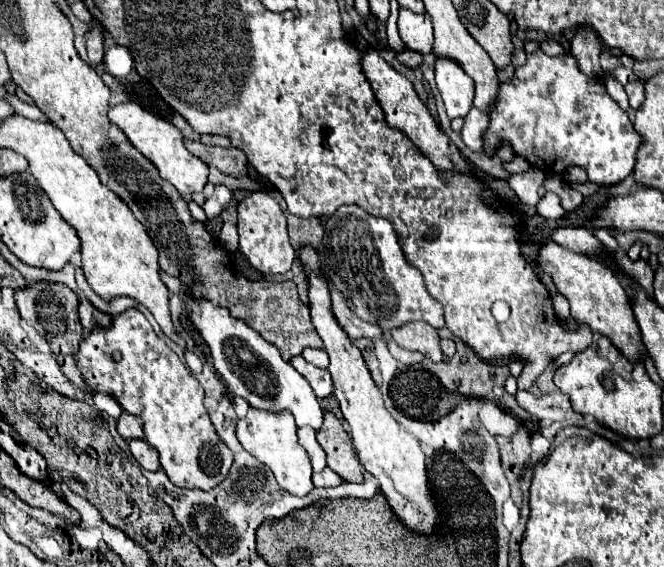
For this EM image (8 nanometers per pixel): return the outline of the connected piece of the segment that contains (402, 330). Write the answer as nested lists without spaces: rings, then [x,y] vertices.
[[[407,322],[395,330],[391,330],[391,338],[405,350],[417,350],[433,362],[443,360],[443,352],[439,348],[439,334],[433,326],[425,322]]]

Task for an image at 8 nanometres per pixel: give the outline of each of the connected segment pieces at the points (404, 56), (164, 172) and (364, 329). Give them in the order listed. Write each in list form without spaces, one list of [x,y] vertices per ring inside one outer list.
[[[405,50],[405,52],[399,54],[399,62],[407,64],[407,66],[411,66],[411,68],[417,68],[417,66],[421,64],[421,60],[423,60],[423,56],[417,54],[417,52],[413,52],[413,50]]]
[[[125,102],[125,104],[117,104],[109,110],[109,120],[113,124],[117,124],[127,138],[131,140],[131,144],[145,156],[149,158],[157,170],[161,172],[161,178],[171,182],[179,194],[183,196],[191,196],[195,192],[201,192],[203,186],[207,184],[207,164],[201,162],[199,158],[195,158],[183,144],[183,134],[167,120],[161,120],[157,116],[153,116],[151,112],[143,110],[139,104],[135,102]]]
[[[333,288],[333,312],[339,320],[339,324],[345,328],[345,332],[349,334],[351,340],[357,340],[357,338],[369,338],[369,340],[381,340],[383,338],[383,330],[361,320],[359,316],[353,314],[353,310],[347,306],[347,300],[341,292],[337,292],[337,288]]]

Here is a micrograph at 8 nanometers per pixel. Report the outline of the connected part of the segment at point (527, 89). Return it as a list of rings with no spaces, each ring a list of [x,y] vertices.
[[[541,50],[529,54],[527,64],[515,70],[513,80],[501,84],[497,106],[489,118],[489,130],[485,132],[487,154],[495,154],[499,140],[509,140],[517,156],[523,156],[531,166],[545,174],[563,174],[565,168],[577,164],[587,170],[589,180],[595,184],[619,184],[633,172],[639,138],[627,118],[627,112],[611,100],[601,78],[581,74],[571,54],[561,58],[551,58]]]

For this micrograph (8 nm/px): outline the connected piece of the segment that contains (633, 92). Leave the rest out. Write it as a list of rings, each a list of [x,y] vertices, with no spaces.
[[[639,80],[637,84],[627,84],[627,86],[625,86],[625,92],[627,92],[627,96],[629,96],[631,108],[637,110],[637,108],[641,106],[643,98],[645,98],[645,94],[643,94],[643,80]]]

